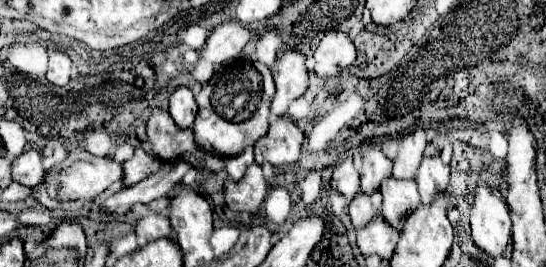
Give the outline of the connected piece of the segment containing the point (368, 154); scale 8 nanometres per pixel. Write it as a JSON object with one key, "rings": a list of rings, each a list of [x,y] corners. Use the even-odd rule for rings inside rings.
{"rings":[[[363,143],[363,175],[361,175],[361,191],[375,193],[381,187],[385,177],[391,177],[391,161],[383,155],[377,143]]]}

